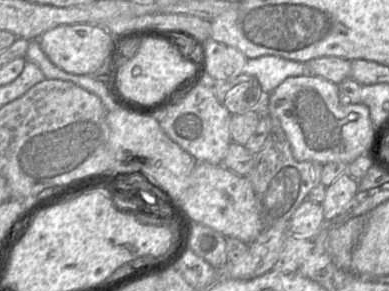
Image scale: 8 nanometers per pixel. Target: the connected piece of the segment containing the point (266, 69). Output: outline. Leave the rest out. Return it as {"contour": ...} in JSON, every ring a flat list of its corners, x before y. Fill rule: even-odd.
{"contour":[[264,55,247,59,243,73,256,77,266,93,273,92,285,79,310,75,306,63,275,55]]}

